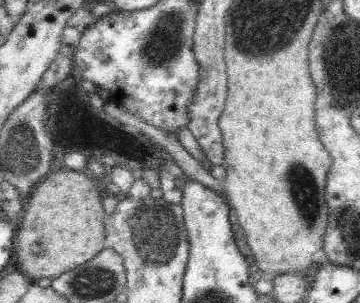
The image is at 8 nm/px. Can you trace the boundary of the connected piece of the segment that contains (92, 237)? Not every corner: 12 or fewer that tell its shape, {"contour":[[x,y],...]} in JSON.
{"contour":[[70,168],[25,201],[16,256],[36,283],[105,248],[100,187]]}

